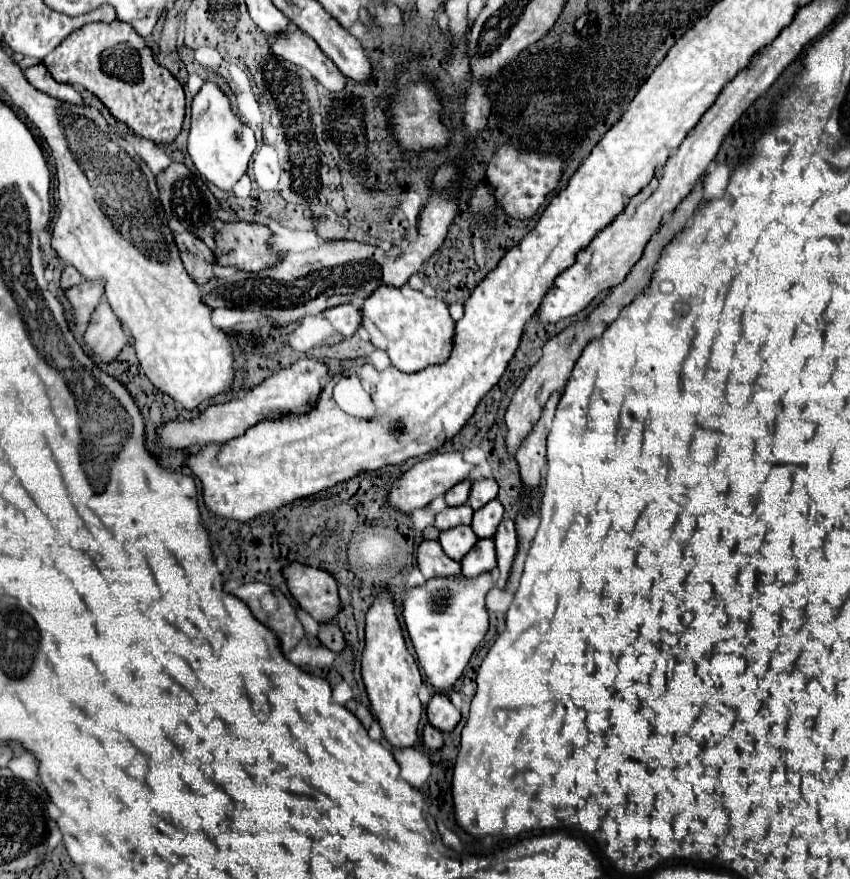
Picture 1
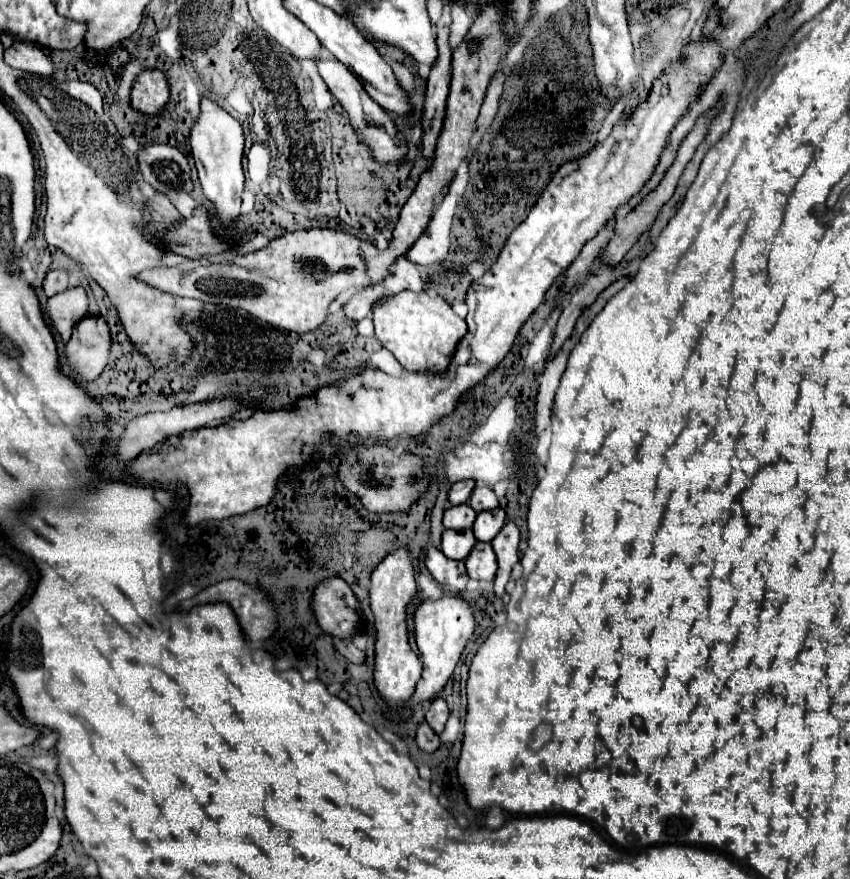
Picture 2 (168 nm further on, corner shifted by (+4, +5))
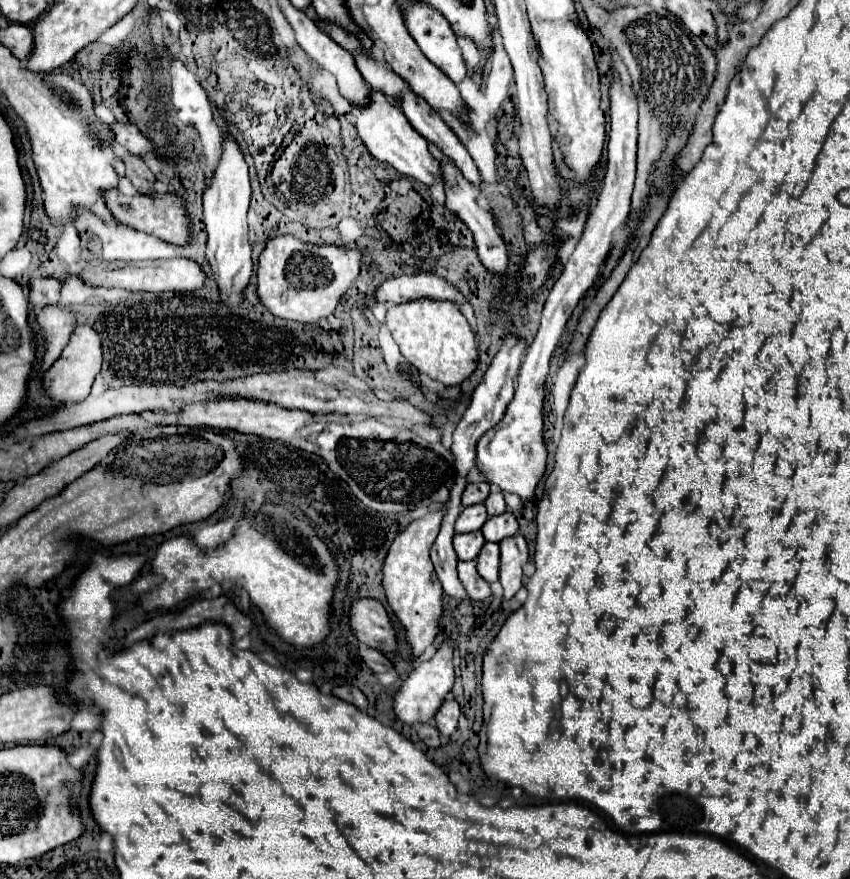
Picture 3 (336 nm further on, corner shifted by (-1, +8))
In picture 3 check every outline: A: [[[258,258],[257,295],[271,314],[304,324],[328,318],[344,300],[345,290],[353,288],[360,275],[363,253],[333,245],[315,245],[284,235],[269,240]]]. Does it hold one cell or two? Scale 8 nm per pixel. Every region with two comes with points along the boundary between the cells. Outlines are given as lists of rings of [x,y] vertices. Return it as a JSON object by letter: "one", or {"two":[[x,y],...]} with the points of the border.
{"A":"one"}

